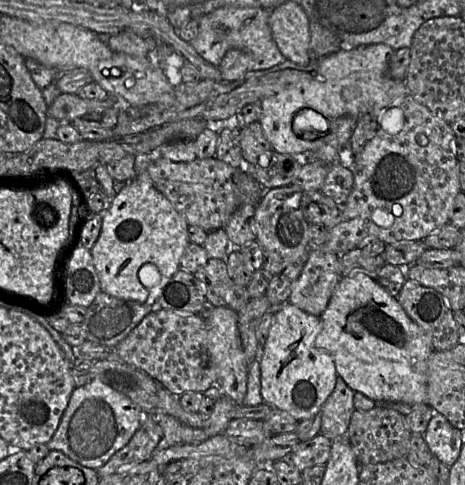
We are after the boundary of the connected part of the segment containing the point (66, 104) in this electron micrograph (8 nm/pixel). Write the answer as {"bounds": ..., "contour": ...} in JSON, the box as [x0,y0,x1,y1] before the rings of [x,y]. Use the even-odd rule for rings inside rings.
{"bounds":[48,93,113,122],"contour":[[[61,93],[48,107],[48,116],[52,116],[60,121],[72,122],[77,118],[83,118],[87,113],[103,114],[113,107],[113,102],[109,98],[104,101],[96,99],[81,98],[77,94]]]}

